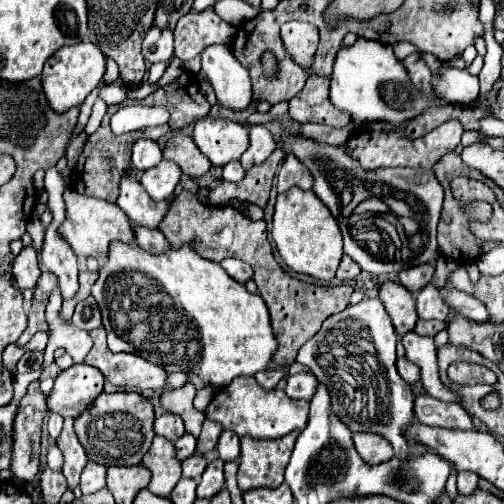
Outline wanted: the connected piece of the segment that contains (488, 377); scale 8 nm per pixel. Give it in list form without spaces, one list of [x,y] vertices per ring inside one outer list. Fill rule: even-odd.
[[[454,362],[448,368],[448,378],[456,384],[494,384],[496,374],[484,366],[476,366],[472,362]]]

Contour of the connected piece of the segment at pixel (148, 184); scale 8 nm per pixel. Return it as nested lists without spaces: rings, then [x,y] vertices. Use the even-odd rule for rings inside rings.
[[[162,160],[158,166],[144,170],[144,176],[140,178],[140,182],[154,200],[166,200],[174,192],[180,176],[182,172],[178,164]]]

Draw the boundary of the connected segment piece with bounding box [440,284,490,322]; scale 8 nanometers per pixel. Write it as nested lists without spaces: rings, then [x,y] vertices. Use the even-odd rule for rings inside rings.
[[[448,284],[446,288],[442,288],[440,292],[442,292],[444,300],[456,310],[456,314],[466,316],[466,318],[476,320],[476,322],[486,322],[486,320],[490,320],[490,314],[488,314],[488,310],[486,310],[486,306],[484,306],[480,300],[476,300],[474,296],[464,294],[464,292],[458,292],[458,290],[454,290],[450,284]]]

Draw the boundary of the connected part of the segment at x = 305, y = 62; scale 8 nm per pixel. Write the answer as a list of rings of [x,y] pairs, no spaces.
[[[286,22],[280,28],[280,38],[284,48],[294,62],[301,67],[310,68],[318,46],[318,30],[306,22]]]

